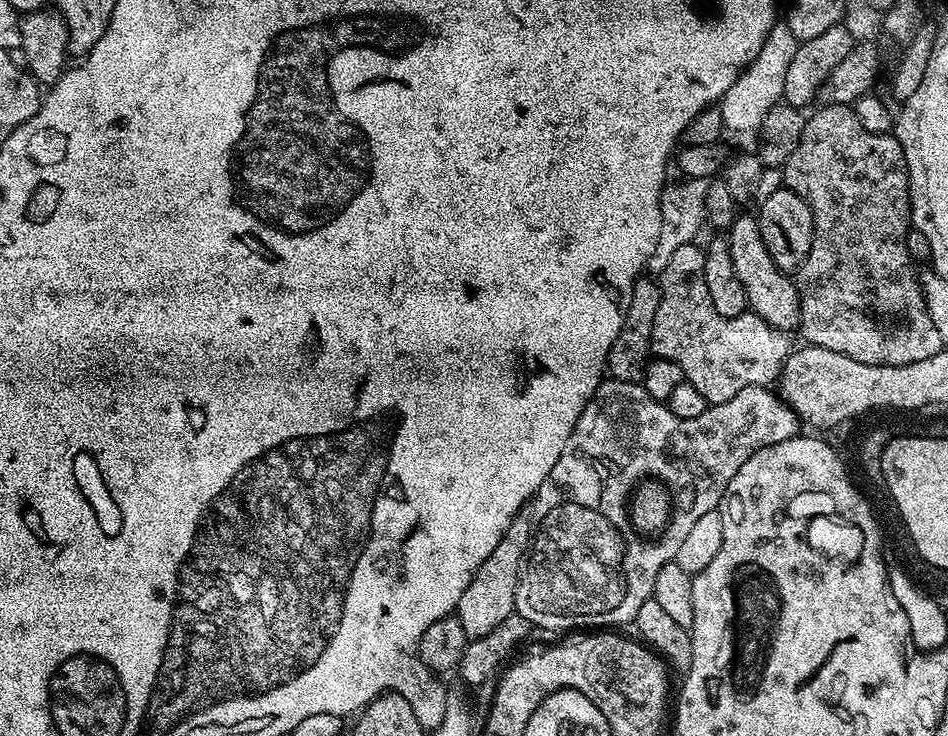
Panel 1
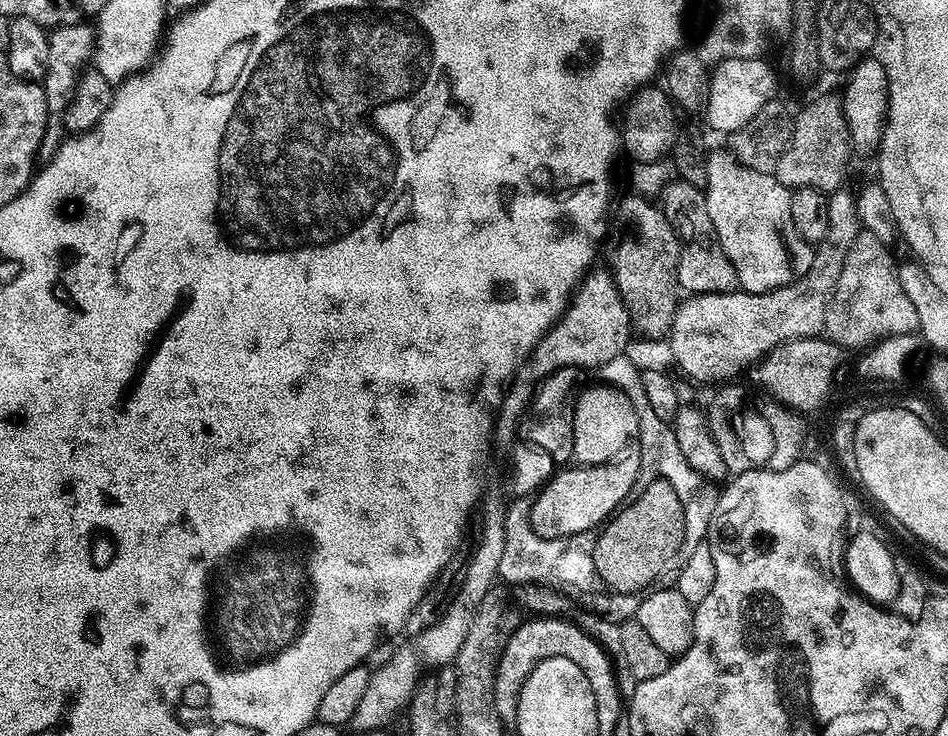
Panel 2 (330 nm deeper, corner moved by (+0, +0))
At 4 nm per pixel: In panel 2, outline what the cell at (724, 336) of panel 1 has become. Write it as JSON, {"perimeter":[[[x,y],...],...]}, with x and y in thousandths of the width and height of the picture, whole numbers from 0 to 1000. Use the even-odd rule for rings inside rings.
{"perimeter":[[[887,253],[881,261],[872,262],[871,270],[871,323],[860,333],[854,356],[854,367],[846,378],[835,386],[819,391],[815,397],[787,397],[773,394],[771,397],[739,397],[726,399],[713,414],[711,438],[707,452],[709,462],[709,484],[713,495],[730,516],[739,516],[743,522],[751,522],[754,516],[772,519],[780,505],[789,499],[797,497],[813,481],[823,467],[833,466],[840,461],[850,461],[852,457],[864,457],[869,450],[869,423],[873,409],[882,393],[884,378],[888,372],[888,361],[895,349],[895,337],[903,327],[909,314],[908,279],[904,268],[893,261],[893,254]]]}

